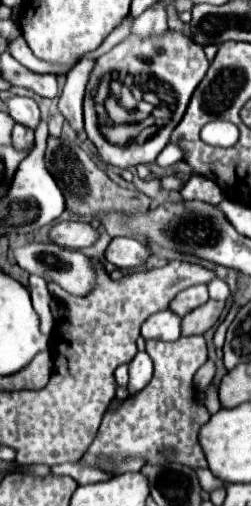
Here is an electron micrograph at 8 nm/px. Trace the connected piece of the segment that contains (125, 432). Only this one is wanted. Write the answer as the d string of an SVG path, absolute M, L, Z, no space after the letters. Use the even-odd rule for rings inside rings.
M188 336L178 338L176 342L148 340L146 352L154 362L154 378L144 390L128 396L116 406L108 406L98 436L90 444L88 454L82 456L80 464L100 468L100 458L106 458L110 464L120 464L128 458L144 458L146 464L164 466L178 462L190 468L206 468L206 458L198 444L198 430L210 420L210 412L196 402L192 382L196 370L208 360L204 338ZM166 450L174 452L166 454Z

